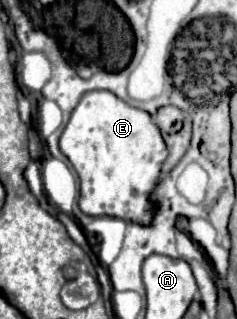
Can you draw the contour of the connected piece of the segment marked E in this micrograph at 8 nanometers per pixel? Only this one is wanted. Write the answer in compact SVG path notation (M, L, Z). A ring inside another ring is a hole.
M86 92L60 136L60 150L78 172L78 204L84 214L106 214L138 224L150 224L154 206L148 194L158 182L168 150L148 112L126 104L112 92Z

